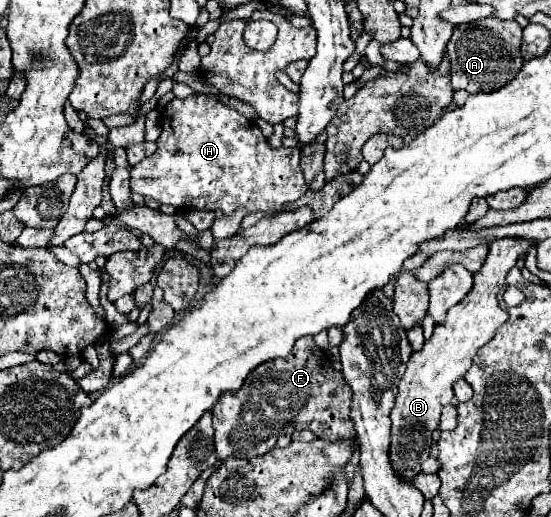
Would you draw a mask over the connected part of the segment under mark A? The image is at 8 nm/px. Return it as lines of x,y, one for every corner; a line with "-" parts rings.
480,18
478,22
456,26
452,32
452,38
446,46
446,54
450,58
450,80
454,90
466,90
468,94
480,94
480,92
494,92
506,86
524,66
524,60
520,56
520,40
522,40
522,28
516,20
498,20
498,18

